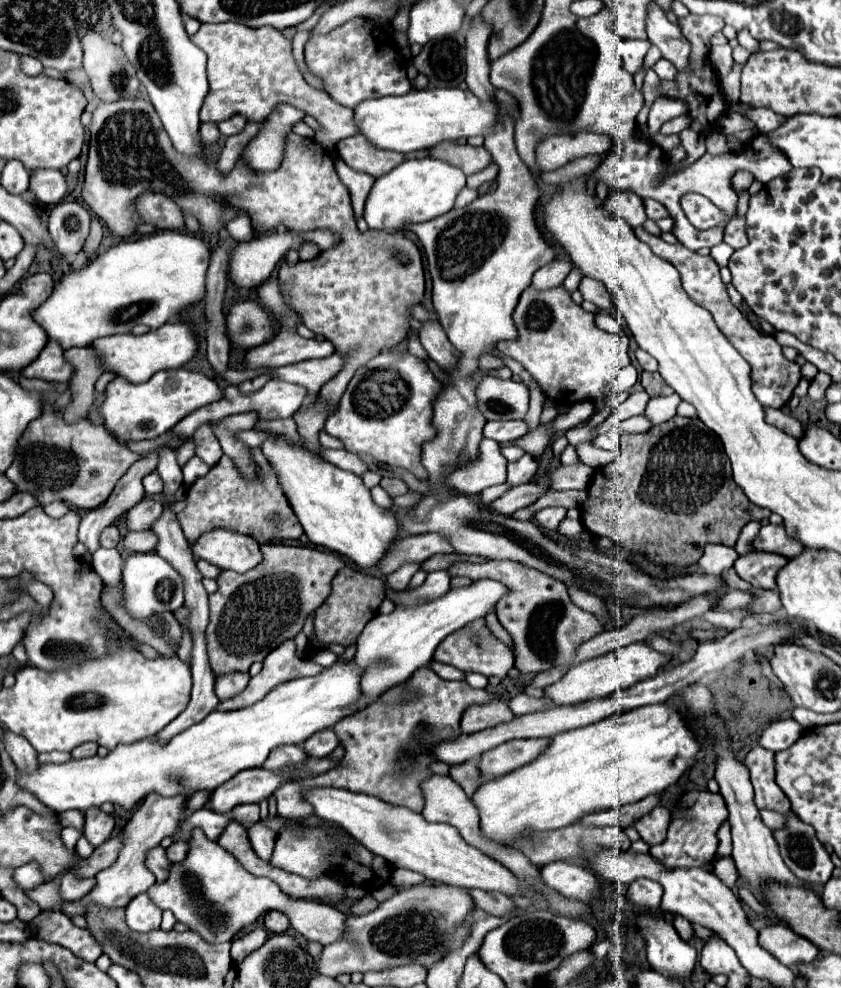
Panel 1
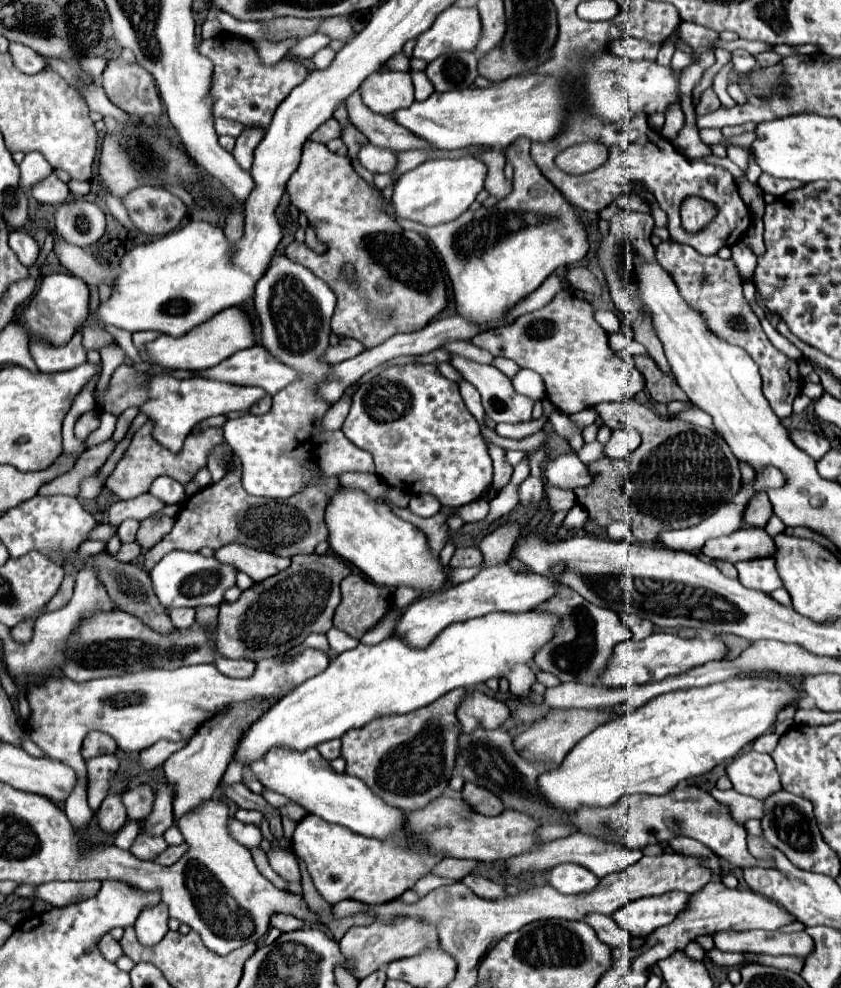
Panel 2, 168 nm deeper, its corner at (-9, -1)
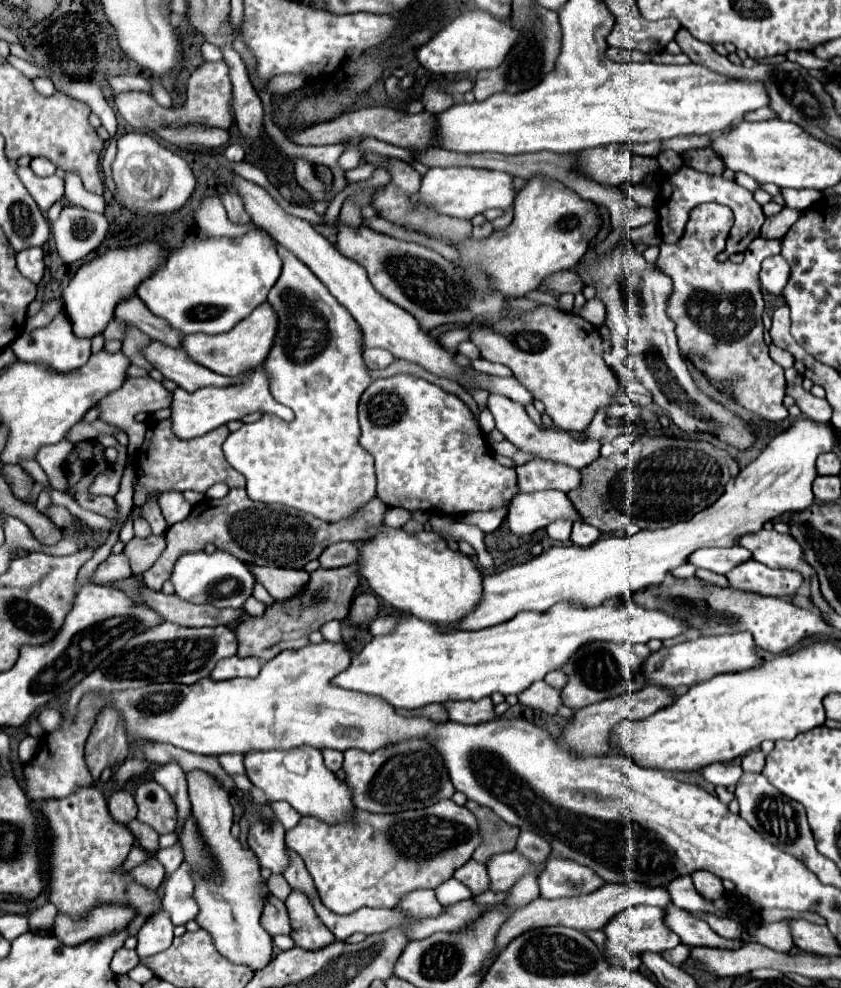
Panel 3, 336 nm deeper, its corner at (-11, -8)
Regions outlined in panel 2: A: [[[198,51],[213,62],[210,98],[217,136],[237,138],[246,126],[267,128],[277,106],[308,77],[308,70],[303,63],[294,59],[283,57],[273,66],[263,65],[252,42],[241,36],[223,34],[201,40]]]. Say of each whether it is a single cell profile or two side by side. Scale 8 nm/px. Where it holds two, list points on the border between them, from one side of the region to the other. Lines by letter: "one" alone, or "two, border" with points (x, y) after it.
A: two, border (214, 118), (228, 118), (246, 125)

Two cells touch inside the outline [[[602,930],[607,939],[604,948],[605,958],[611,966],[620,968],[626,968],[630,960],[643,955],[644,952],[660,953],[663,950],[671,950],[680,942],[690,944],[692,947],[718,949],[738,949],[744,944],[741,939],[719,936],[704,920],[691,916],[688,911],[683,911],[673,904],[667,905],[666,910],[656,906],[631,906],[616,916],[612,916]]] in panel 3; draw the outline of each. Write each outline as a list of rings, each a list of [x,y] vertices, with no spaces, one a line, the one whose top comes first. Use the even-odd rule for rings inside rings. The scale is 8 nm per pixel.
[[[673,904],[667,905],[664,923],[679,936],[680,942],[692,947],[738,949],[744,944],[741,939],[719,936],[704,920],[691,916],[688,911]]]
[[[637,905],[612,916],[602,929],[607,939],[604,955],[609,964],[626,968],[630,960],[643,955],[644,952],[660,953],[663,950],[674,949],[680,944],[679,936],[673,933],[671,928],[664,923],[664,913],[664,909],[656,906]]]

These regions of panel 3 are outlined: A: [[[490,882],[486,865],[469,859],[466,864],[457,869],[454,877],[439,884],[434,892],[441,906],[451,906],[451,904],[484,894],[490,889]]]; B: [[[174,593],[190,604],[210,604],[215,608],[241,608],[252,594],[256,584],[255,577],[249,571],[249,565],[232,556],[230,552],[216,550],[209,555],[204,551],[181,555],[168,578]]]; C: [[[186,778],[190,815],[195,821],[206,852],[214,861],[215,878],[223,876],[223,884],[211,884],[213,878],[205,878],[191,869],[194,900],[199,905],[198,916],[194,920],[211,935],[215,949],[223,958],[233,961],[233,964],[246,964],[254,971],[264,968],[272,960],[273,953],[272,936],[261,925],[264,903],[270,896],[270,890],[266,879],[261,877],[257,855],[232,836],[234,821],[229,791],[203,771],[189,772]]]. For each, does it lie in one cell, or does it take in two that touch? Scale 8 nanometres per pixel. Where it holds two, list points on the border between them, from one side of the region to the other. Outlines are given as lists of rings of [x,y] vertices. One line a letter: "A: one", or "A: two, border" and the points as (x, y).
A: two, border (454, 878), (464, 883), (471, 890), (473, 896)
B: one
C: one

